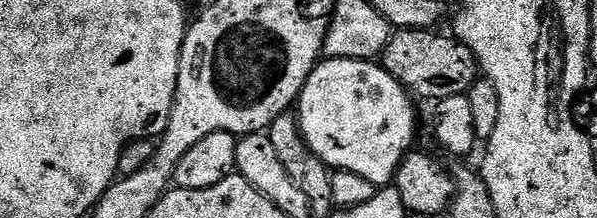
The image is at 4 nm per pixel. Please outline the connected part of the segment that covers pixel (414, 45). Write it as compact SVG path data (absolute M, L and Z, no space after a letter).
M395 29L393 33L391 33L390 43L387 44L384 48L384 52L380 55L380 65L382 65L402 87L410 91L411 95L417 96L419 99L422 97L437 100L439 98L447 98L448 96L469 94L475 82L477 82L480 77L480 67L476 56L472 56L470 49L449 33L446 33L447 35L434 33L438 32L435 32L433 29Z

